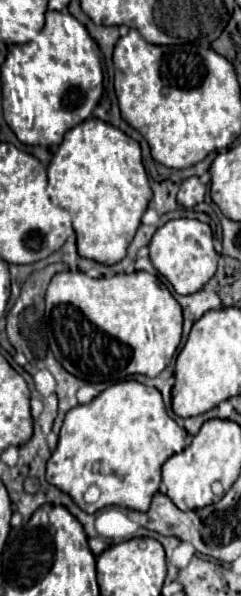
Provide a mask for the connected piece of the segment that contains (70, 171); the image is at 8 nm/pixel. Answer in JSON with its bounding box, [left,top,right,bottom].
[46,118,152,264]

